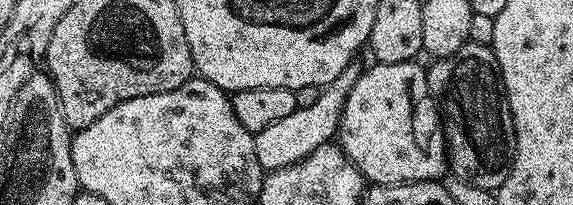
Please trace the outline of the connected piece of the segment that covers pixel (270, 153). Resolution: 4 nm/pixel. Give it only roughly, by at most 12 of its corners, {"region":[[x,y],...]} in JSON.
{"region":[[348,64],[318,102],[255,133],[265,173],[302,162],[339,133],[362,71]]}

